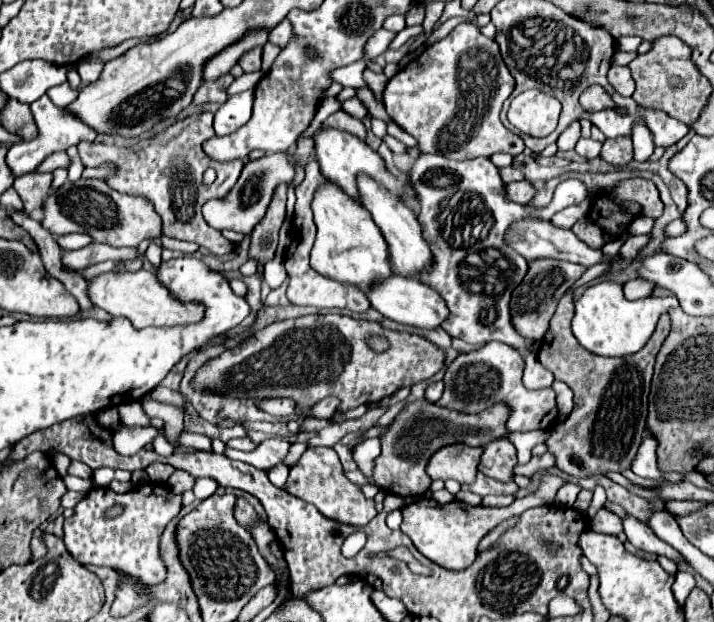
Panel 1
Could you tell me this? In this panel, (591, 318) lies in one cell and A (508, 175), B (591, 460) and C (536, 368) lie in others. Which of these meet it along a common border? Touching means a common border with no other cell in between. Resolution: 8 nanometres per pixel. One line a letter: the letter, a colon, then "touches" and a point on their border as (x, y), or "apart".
A: apart
B: touches (604, 355)
C: apart

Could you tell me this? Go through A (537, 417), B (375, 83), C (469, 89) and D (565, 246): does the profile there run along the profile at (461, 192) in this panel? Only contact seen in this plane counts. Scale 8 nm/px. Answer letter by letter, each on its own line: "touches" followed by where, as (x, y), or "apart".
A: touches (506, 344)
B: apart
C: touches (455, 159)
D: touches (511, 226)

